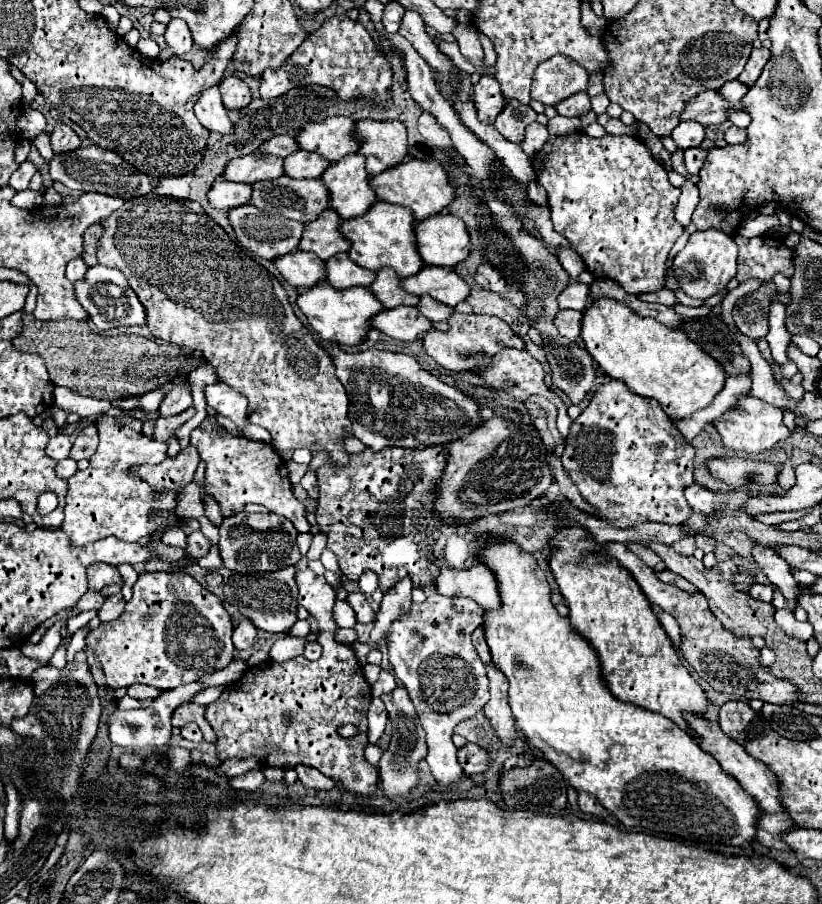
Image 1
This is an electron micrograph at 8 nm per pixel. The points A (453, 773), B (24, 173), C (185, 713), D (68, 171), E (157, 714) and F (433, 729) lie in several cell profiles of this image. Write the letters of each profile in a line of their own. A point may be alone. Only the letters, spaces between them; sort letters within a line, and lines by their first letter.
A F
B
C
D
E

